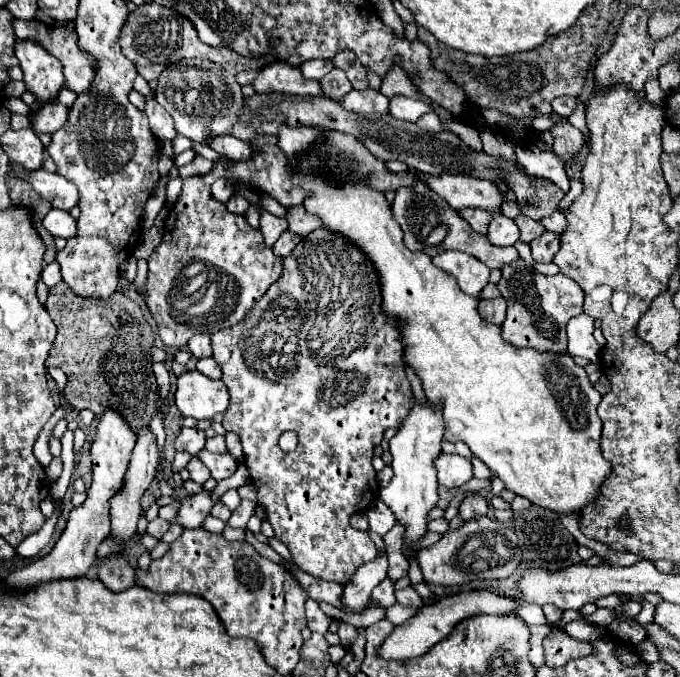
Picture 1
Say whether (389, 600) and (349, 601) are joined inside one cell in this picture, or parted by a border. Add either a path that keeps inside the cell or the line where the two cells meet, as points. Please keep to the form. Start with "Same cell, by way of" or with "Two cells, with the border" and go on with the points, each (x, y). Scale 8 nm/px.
Two cells, with the border (371, 601), (373, 590), (381, 582), (383, 582), (385, 578), (388, 577)

